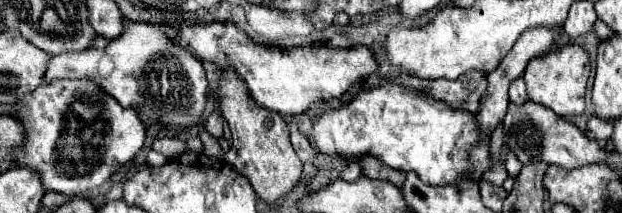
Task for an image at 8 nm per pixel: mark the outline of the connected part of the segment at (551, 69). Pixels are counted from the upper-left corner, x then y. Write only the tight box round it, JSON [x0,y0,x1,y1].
[524,45,590,117]

